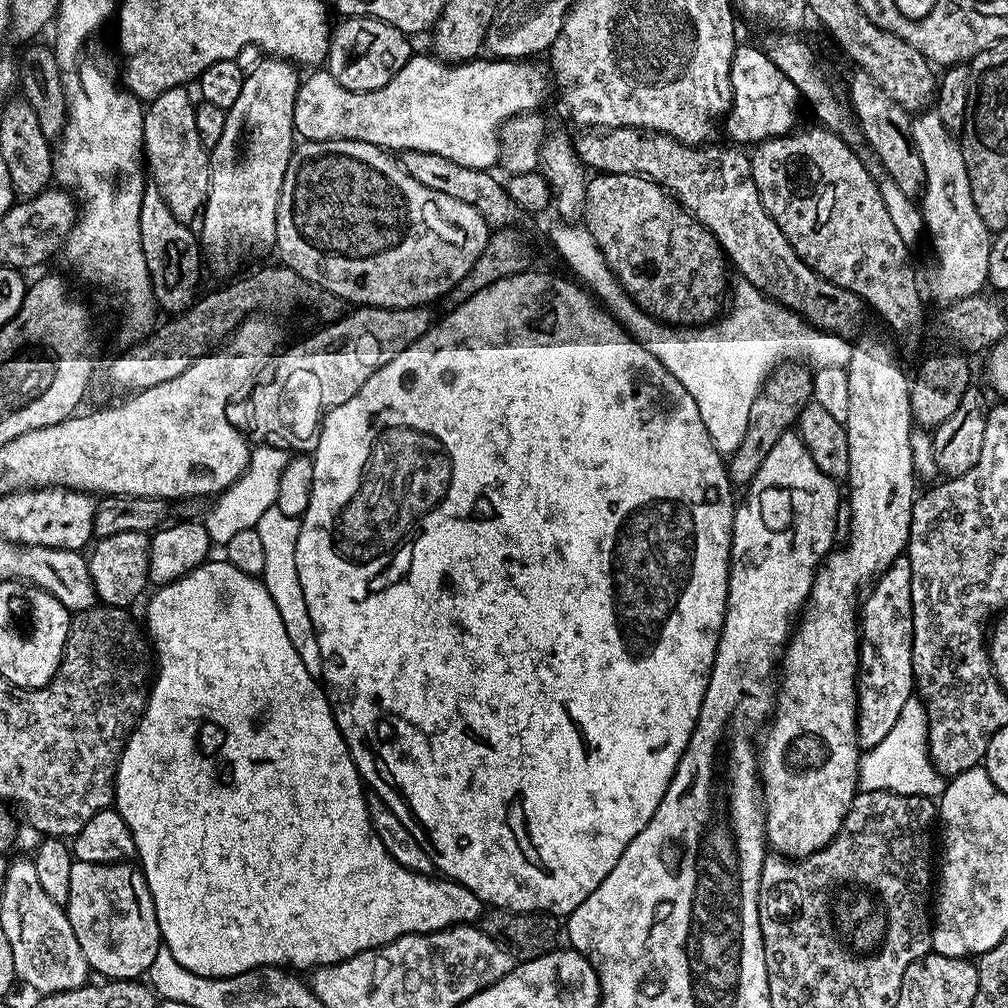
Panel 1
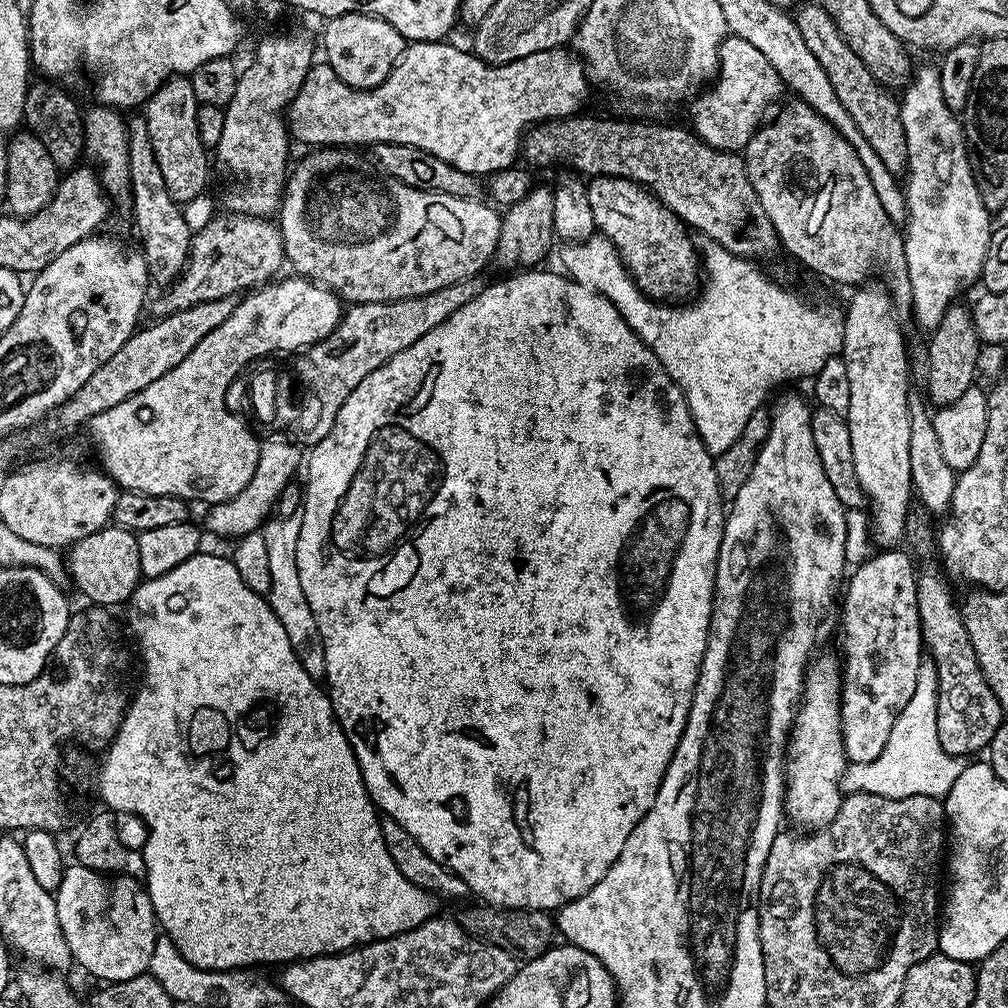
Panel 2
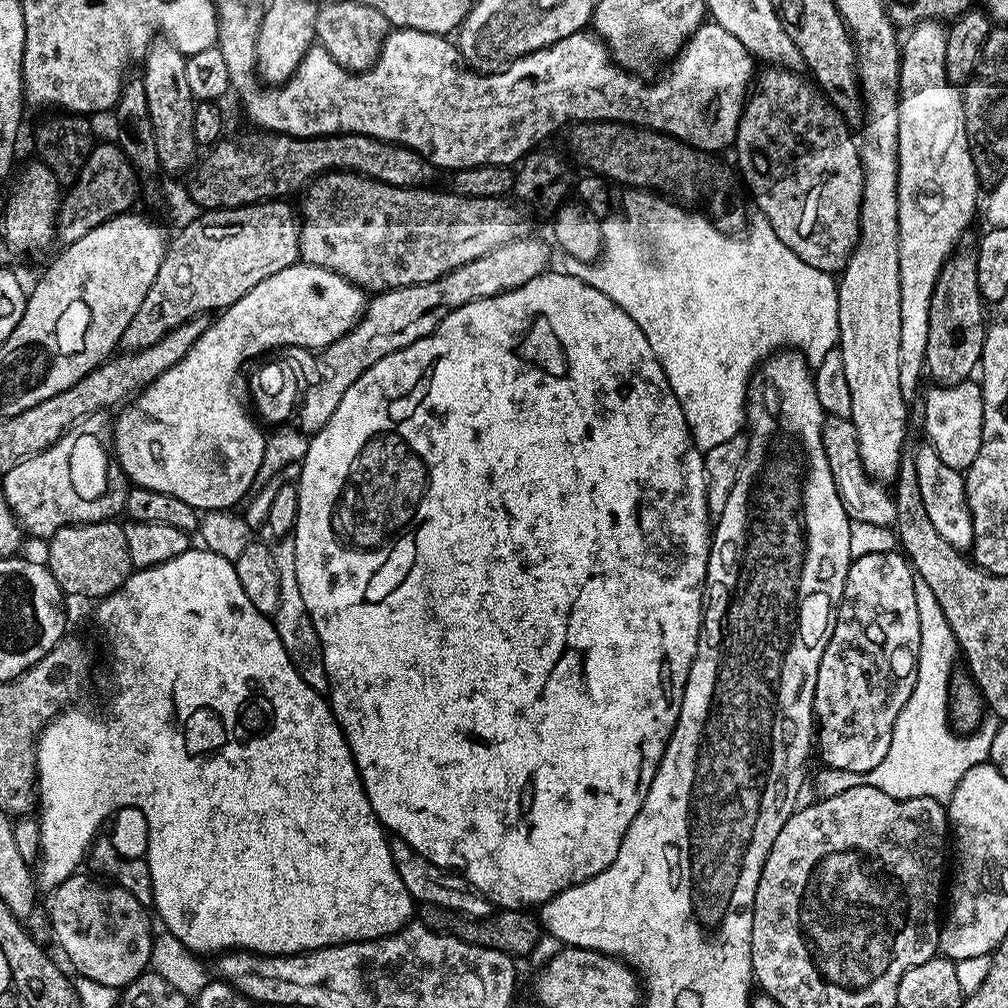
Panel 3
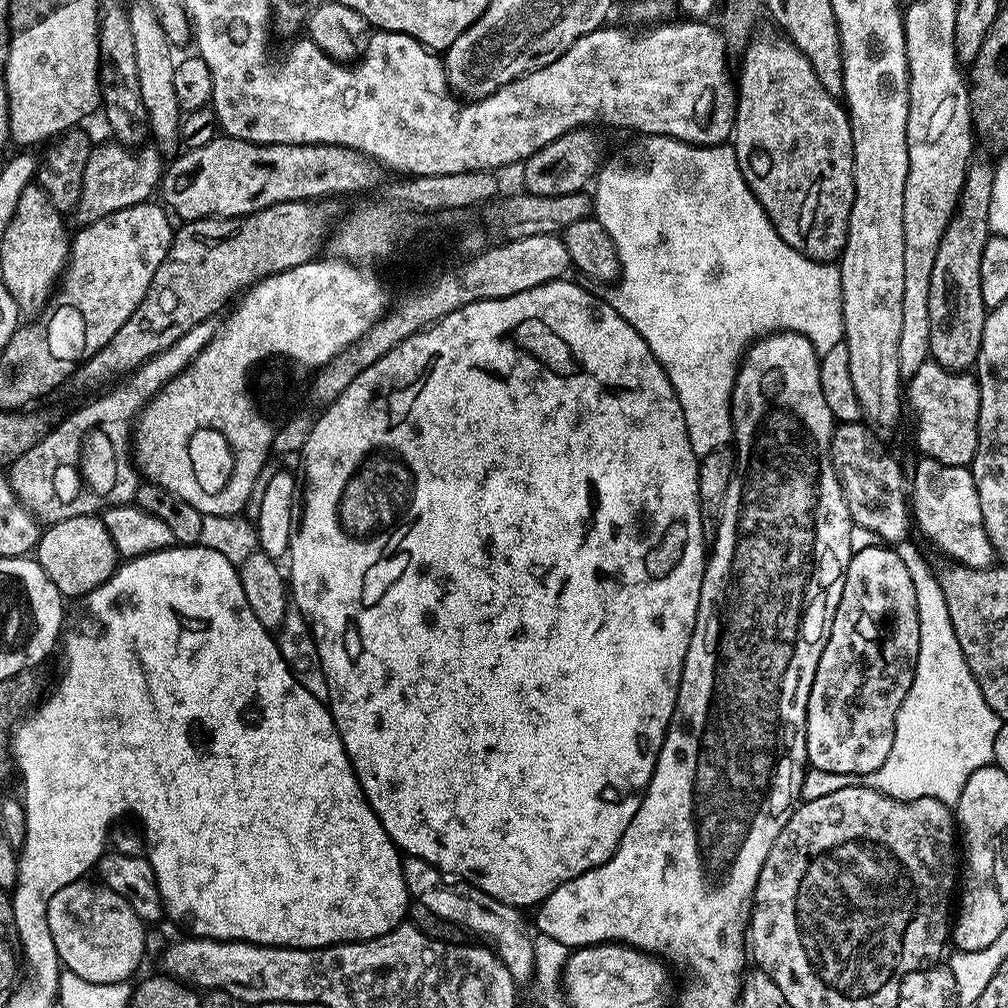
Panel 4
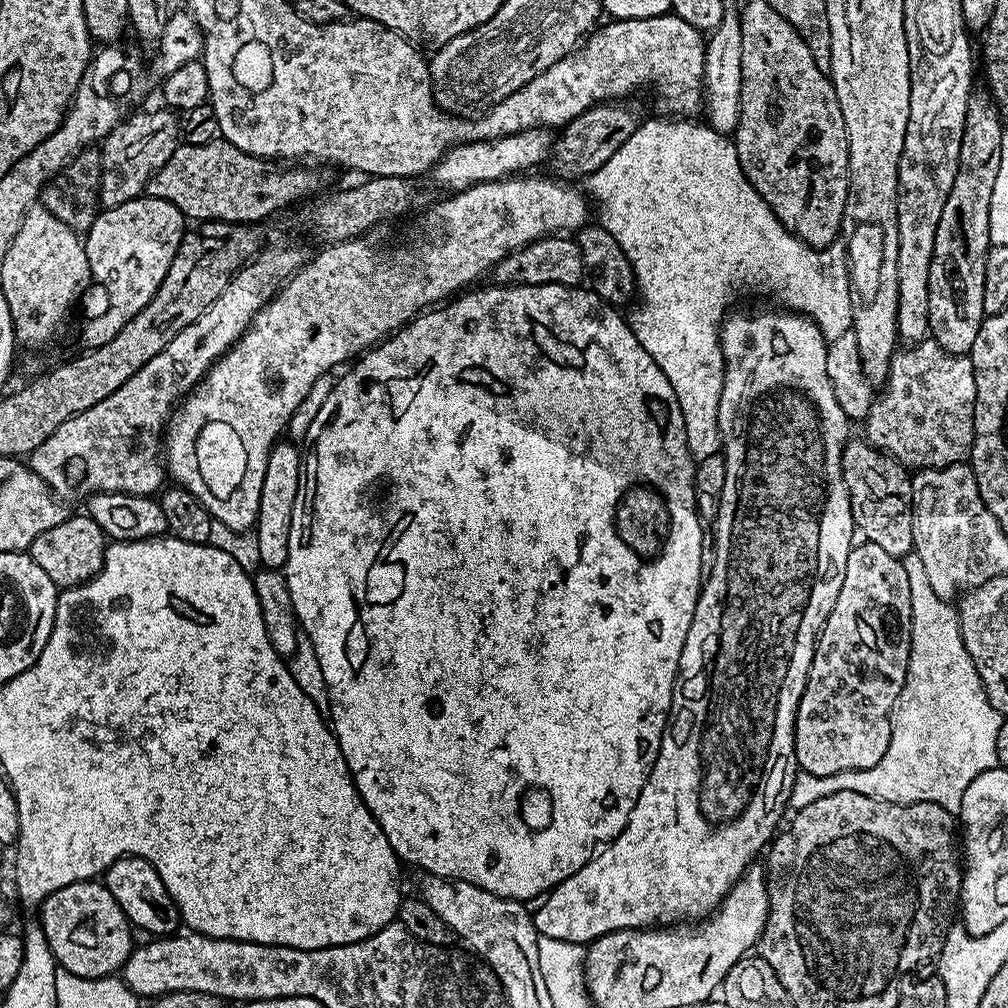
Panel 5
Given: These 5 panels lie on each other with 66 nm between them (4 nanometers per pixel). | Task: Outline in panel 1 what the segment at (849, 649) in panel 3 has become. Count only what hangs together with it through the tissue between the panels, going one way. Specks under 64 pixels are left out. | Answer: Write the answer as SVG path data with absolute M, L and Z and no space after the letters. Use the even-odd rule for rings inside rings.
M900 555L876 577L858 609L858 627L860 671L856 674L856 735L861 749L867 750L878 746L878 742L890 734L894 722L898 722L898 714L902 714L902 706L914 696L912 571L907 555Z

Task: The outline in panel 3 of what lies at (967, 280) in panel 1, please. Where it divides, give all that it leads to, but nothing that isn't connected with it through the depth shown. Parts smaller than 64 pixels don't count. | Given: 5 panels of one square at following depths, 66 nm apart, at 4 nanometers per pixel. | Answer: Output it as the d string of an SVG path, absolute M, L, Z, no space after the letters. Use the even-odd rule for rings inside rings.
M923 20L915 25L907 33L908 41L905 39L902 44L902 55L900 58L900 105L898 106L898 230L900 231L900 241L898 242L898 270L900 271L900 285L902 286L902 346L898 346L898 362L900 363L900 389L905 401L912 402L916 396L916 387L920 384L920 371L925 371L926 365L926 335L916 336L916 324L920 330L927 329L928 315L932 306L932 295L936 289L936 283L940 277L940 271L944 268L944 263L957 251L960 239L964 236L964 231L972 224L972 219L976 216L976 203L980 200L980 188L982 181L976 174L976 167L972 161L972 145L968 142L966 134L966 110L964 109L964 97L961 89L951 84L946 76L946 42L948 28L939 20Z

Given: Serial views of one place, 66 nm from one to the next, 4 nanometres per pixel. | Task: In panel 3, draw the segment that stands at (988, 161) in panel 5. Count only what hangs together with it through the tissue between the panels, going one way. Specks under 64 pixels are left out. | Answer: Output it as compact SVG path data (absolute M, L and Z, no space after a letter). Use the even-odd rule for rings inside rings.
M957 251L940 271L928 315L924 363L927 371L932 371L937 385L963 384L971 377L968 375L972 371L975 373L979 369L986 331L984 307L986 304L980 295L975 255L971 251Z

